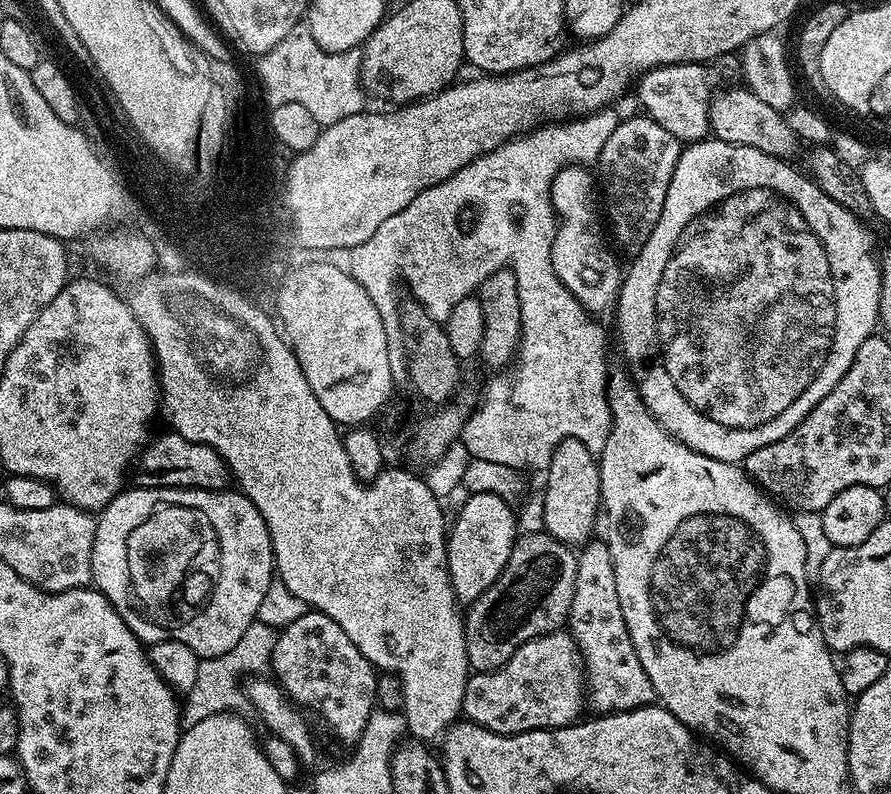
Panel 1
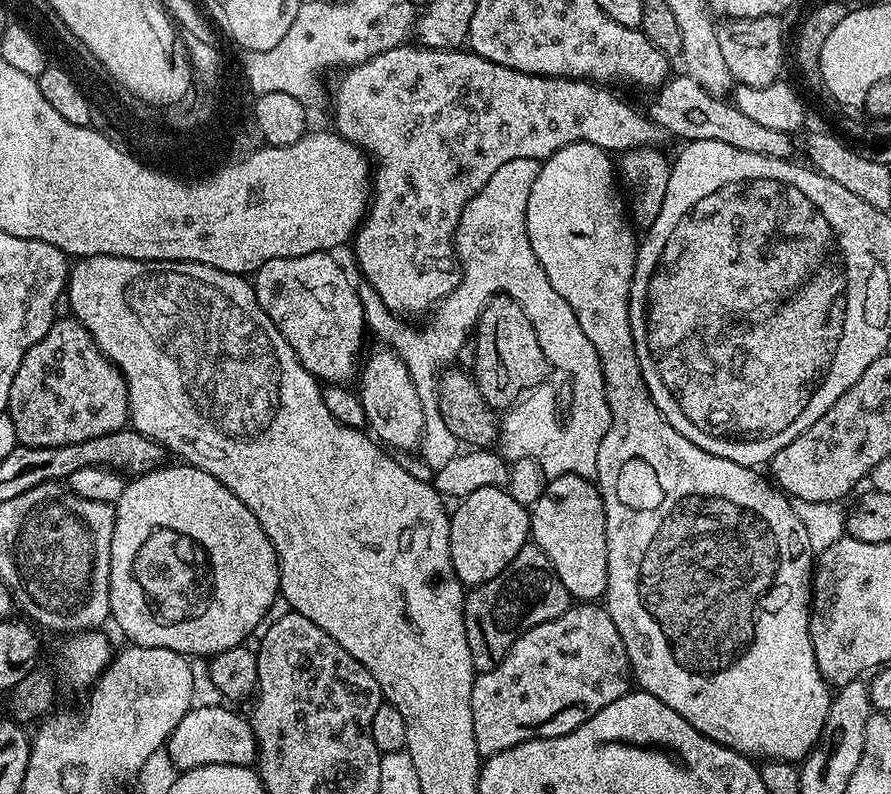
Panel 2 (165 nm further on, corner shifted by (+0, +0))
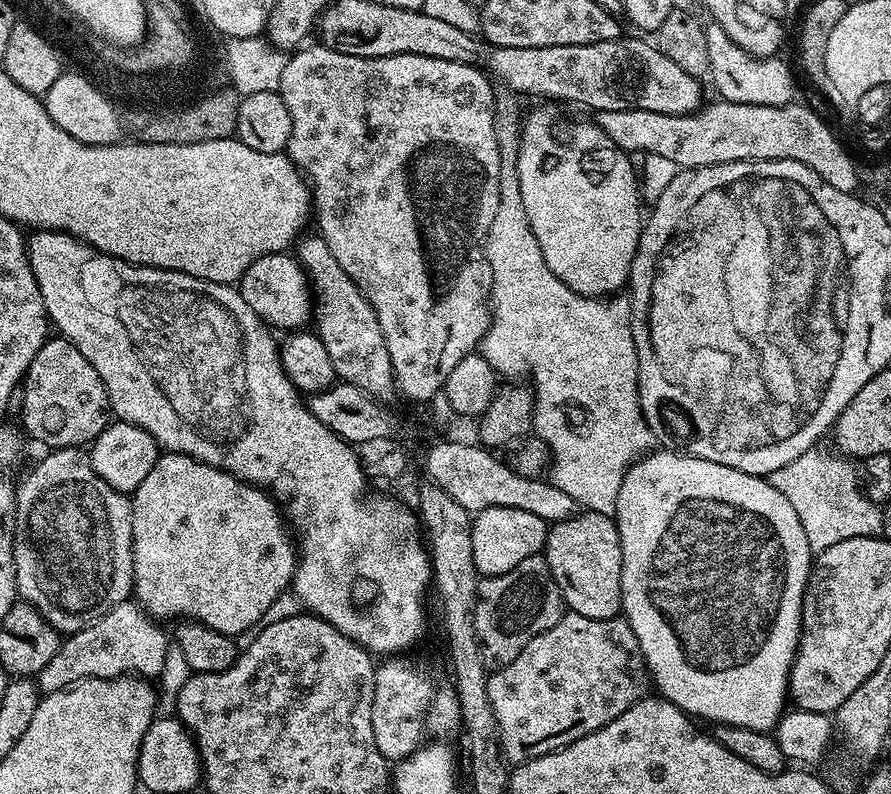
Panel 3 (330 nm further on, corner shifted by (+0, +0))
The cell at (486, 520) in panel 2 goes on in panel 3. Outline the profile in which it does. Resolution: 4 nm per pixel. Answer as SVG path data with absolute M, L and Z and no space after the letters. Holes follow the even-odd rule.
M494 506L475 513L472 522L472 557L481 577L506 574L518 562L543 553L548 537L549 521L538 518L530 510L514 510L510 506Z

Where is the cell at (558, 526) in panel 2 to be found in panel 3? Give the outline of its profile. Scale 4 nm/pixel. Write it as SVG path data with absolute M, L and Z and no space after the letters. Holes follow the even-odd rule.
M580 510L570 518L555 521L548 529L542 555L554 574L554 582L558 582L558 590L562 594L565 605L571 611L582 614L586 618L599 620L615 620L621 615L622 542L613 517Z

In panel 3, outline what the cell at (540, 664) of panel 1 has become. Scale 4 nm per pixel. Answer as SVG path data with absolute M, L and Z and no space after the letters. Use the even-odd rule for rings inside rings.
M571 610L565 611L564 617L554 626L550 626L550 630L538 634L538 638L530 638L530 642L526 642L526 646L522 646L522 654L518 654L518 658L514 658L514 662L495 669L488 678L488 697L490 698L490 706L494 710L496 728L500 732L500 748L504 752L505 761L512 766L525 764L527 760L533 760L542 754L550 754L559 748L565 748L570 742L606 726L606 722L614 722L614 718L618 718L618 714L622 714L630 706L643 700L645 696L649 695L649 692L650 677L644 666L644 655L638 646L638 638L634 638L634 630L630 630L627 620L623 618L615 620L586 618Z

